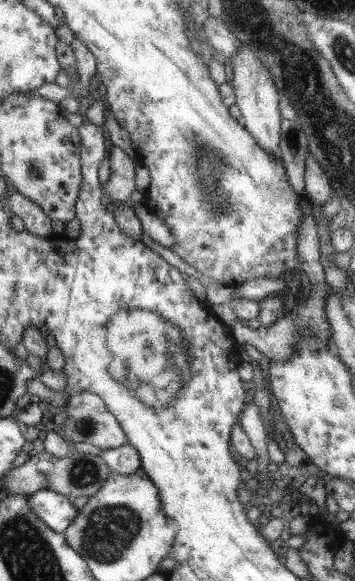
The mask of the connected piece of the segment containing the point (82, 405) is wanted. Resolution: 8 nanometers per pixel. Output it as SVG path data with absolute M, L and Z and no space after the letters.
M85 391L70 396L64 411L61 430L68 442L87 442L102 451L126 443L121 427L105 410L105 405L98 396Z

